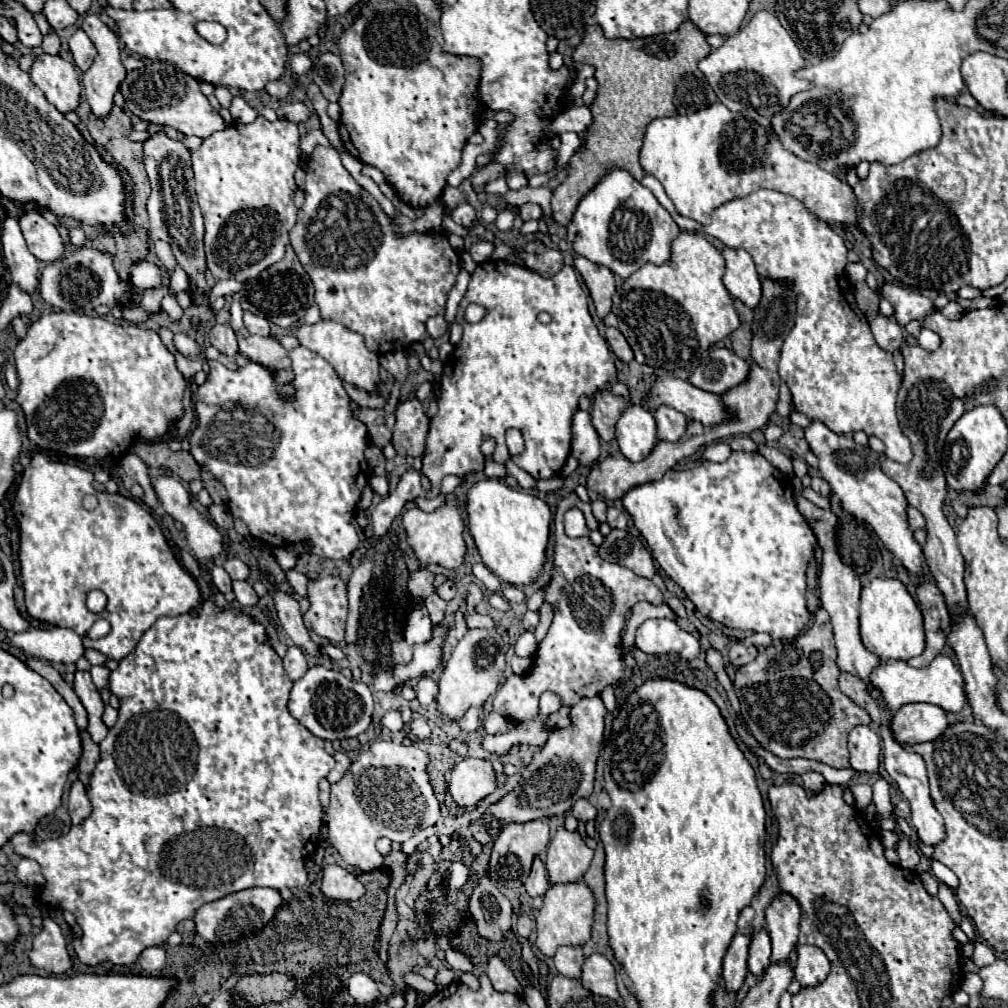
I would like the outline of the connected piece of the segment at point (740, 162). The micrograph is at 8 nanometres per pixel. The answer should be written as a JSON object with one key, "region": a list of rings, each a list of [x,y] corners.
{"region":[[[715,103],[691,115],[653,119],[643,137],[641,167],[659,179],[683,217],[701,225],[711,221],[711,213],[719,205],[763,187],[799,199],[827,223],[855,223],[857,217],[853,189],[841,177],[785,151],[777,135],[771,141],[769,117],[761,117],[753,109],[733,113],[723,103]]]}

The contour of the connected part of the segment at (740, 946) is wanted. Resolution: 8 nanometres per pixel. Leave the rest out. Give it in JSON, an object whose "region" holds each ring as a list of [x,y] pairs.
{"region":[[[737,933],[723,957],[723,983],[727,991],[739,991],[747,973],[747,947],[749,935]]]}

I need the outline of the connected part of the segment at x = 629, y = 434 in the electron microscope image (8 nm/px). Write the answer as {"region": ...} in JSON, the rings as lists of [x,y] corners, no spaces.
{"region":[[[627,405],[615,425],[615,439],[629,461],[641,461],[657,443],[655,419],[641,405]]]}

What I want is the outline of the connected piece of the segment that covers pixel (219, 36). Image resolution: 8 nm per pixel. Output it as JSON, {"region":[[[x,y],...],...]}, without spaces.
{"region":[[[205,21],[197,25],[197,33],[203,39],[207,39],[209,43],[216,45],[223,43],[225,35],[227,35],[227,31],[225,31],[225,27],[221,23],[205,23]]]}

